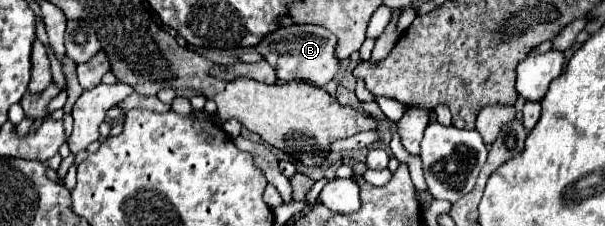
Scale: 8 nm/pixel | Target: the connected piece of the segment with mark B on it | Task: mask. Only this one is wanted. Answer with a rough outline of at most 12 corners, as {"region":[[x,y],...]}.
{"region":[[313,24],[271,32],[255,50],[279,80],[325,86],[337,38]]}

